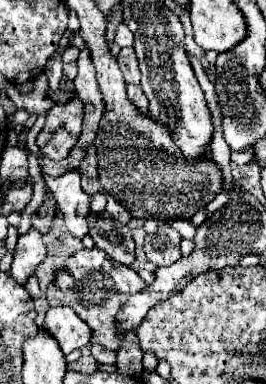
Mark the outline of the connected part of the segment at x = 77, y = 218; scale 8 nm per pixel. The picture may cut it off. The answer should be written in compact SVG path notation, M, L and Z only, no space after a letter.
M67 171L61 177L43 177L47 189L55 195L61 213L65 215L65 225L69 233L77 239L87 235L87 215L89 215L89 195L81 189L79 171Z

